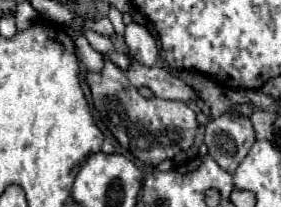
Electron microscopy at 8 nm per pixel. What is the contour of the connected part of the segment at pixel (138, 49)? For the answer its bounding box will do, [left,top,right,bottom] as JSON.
[125,23,159,67]

